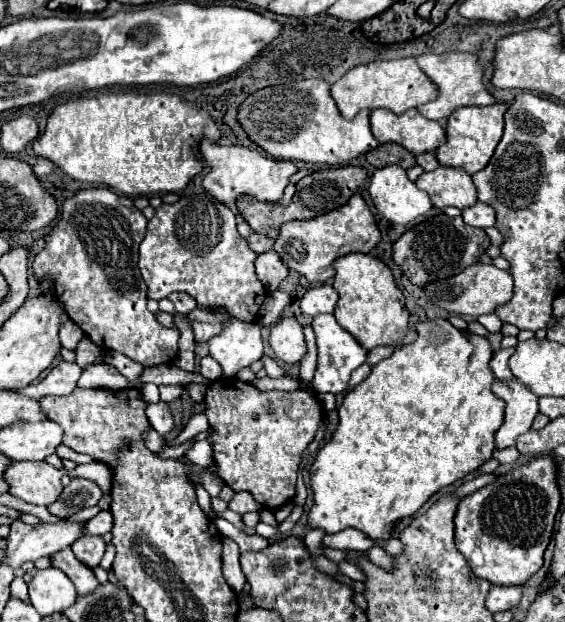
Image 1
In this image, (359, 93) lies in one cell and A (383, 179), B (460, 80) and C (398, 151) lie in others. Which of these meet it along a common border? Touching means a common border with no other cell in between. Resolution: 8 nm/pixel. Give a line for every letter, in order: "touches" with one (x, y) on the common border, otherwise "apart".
A: apart
B: touches (430, 80)
C: apart

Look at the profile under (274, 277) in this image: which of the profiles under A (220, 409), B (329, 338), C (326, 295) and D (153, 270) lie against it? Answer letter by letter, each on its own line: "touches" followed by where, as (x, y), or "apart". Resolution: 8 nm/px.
A: apart
B: apart
C: apart
D: touches (257, 275)

